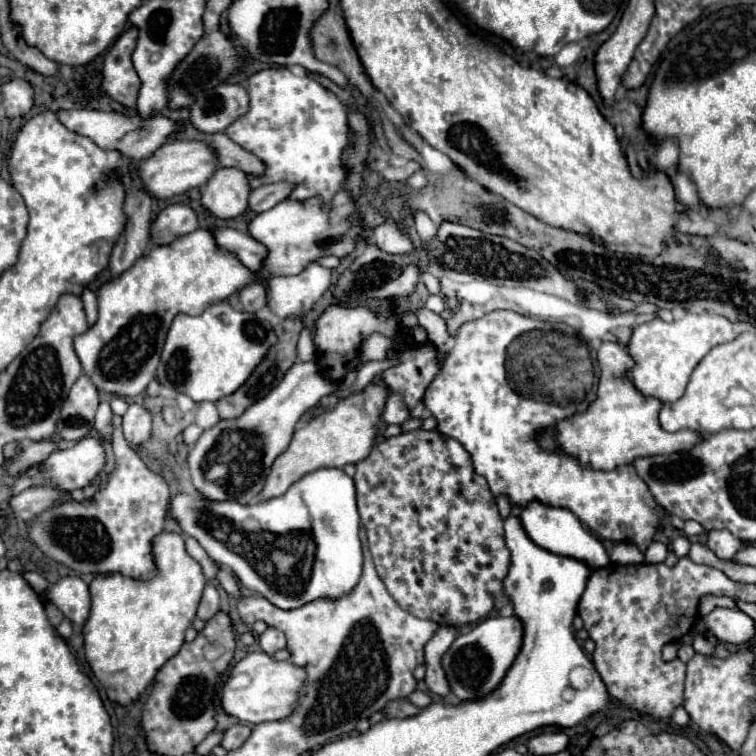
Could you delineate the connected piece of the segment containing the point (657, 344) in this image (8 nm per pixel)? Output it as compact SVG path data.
M688 314L674 322L664 322L660 318L640 324L632 330L628 342L628 354L632 356L634 364L626 370L624 378L636 386L636 390L646 398L658 398L660 402L676 402L688 384L692 370L700 364L700 360L718 344L730 342L736 338L736 330L732 322L724 316L716 314Z

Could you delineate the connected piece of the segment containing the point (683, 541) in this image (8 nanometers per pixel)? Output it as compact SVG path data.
M680 534L680 536L678 536L678 538L674 538L674 542L672 542L672 550L674 550L674 554L676 554L678 558L688 556L688 550L690 550L690 540L688 540L684 534Z

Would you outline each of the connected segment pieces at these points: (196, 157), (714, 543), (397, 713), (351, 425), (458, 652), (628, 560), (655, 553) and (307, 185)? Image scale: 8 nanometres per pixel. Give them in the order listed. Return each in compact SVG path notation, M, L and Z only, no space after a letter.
M168 140L150 158L144 158L136 164L136 174L144 178L144 186L148 186L148 194L152 194L152 198L166 200L170 196L184 194L192 188L204 186L216 168L218 168L216 156L204 142Z
M710 530L706 544L722 560L732 560L740 550L748 546L746 542L740 542L740 538L732 536L728 530Z
M394 700L382 712L390 718L410 718L410 716L416 716L420 710L412 706L408 700Z
M374 382L368 384L362 392L352 394L346 400L340 400L332 412L324 412L312 418L306 426L298 428L292 436L288 448L272 464L264 488L260 492L262 500L284 494L296 480L302 476L320 470L320 468L344 468L346 464L356 464L370 454L374 438L378 434L378 420L388 398L388 390Z
M516 616L484 618L470 632L460 634L442 658L442 668L446 672L448 684L452 692L458 696L458 700L464 702L484 698L492 690L496 690L496 686L500 686L504 674L512 666L516 654L520 652L520 644L522 644L522 624Z
M618 542L610 552L610 560L616 564L640 564L644 562L644 554L632 542Z
M654 540L648 550L646 550L646 562L648 564L656 564L656 562L664 562L666 558L666 552L668 552L668 546L664 542L658 542Z
M268 68L252 74L248 78L248 96L250 110L230 124L226 134L268 166L264 178L248 174L250 188L272 182L292 182L294 190L288 200L304 202L321 196L329 203L342 186L344 166L340 154L350 144L345 106L314 78L296 76L288 68Z

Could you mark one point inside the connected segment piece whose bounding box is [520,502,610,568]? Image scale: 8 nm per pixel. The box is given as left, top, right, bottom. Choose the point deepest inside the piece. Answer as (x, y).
(557, 530)

